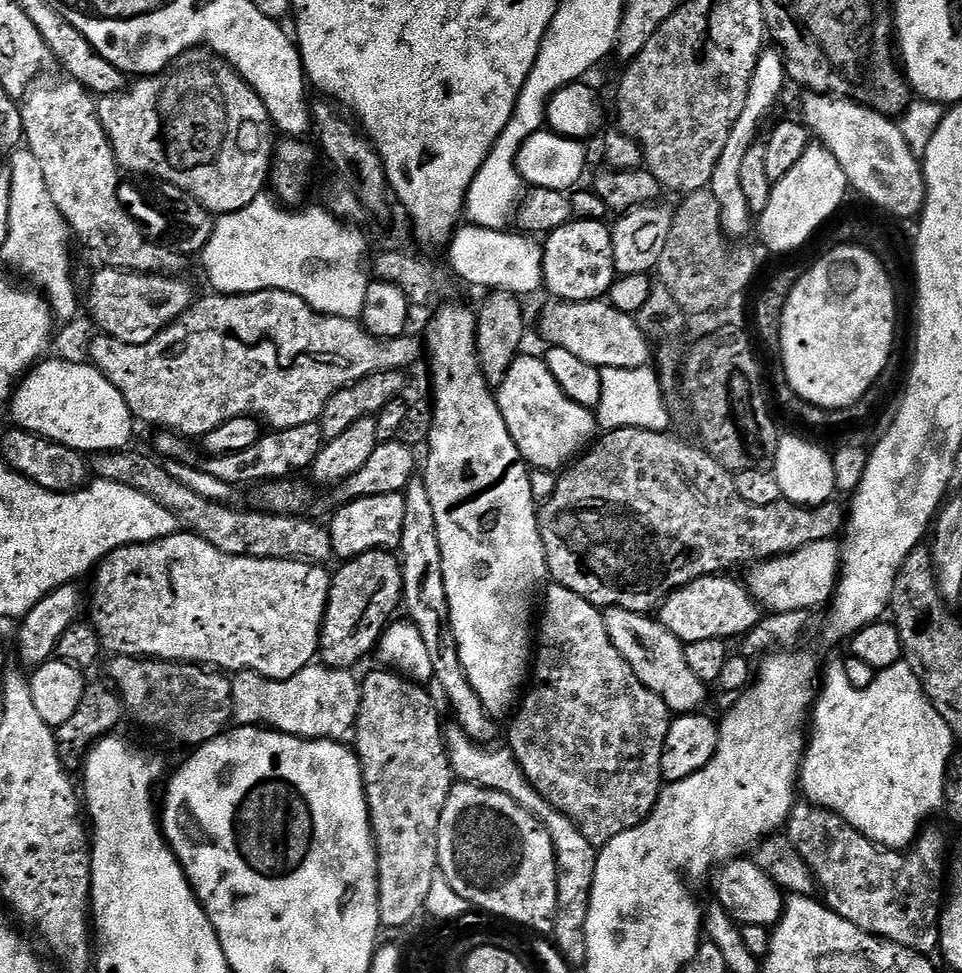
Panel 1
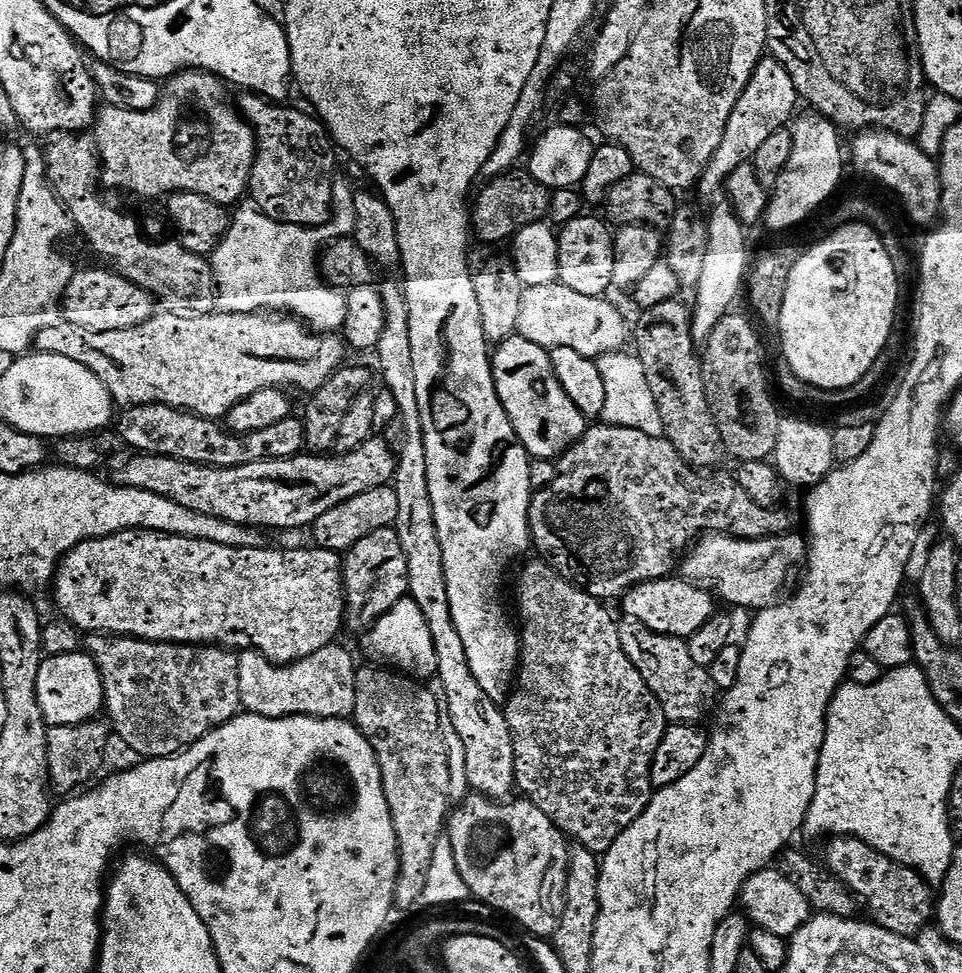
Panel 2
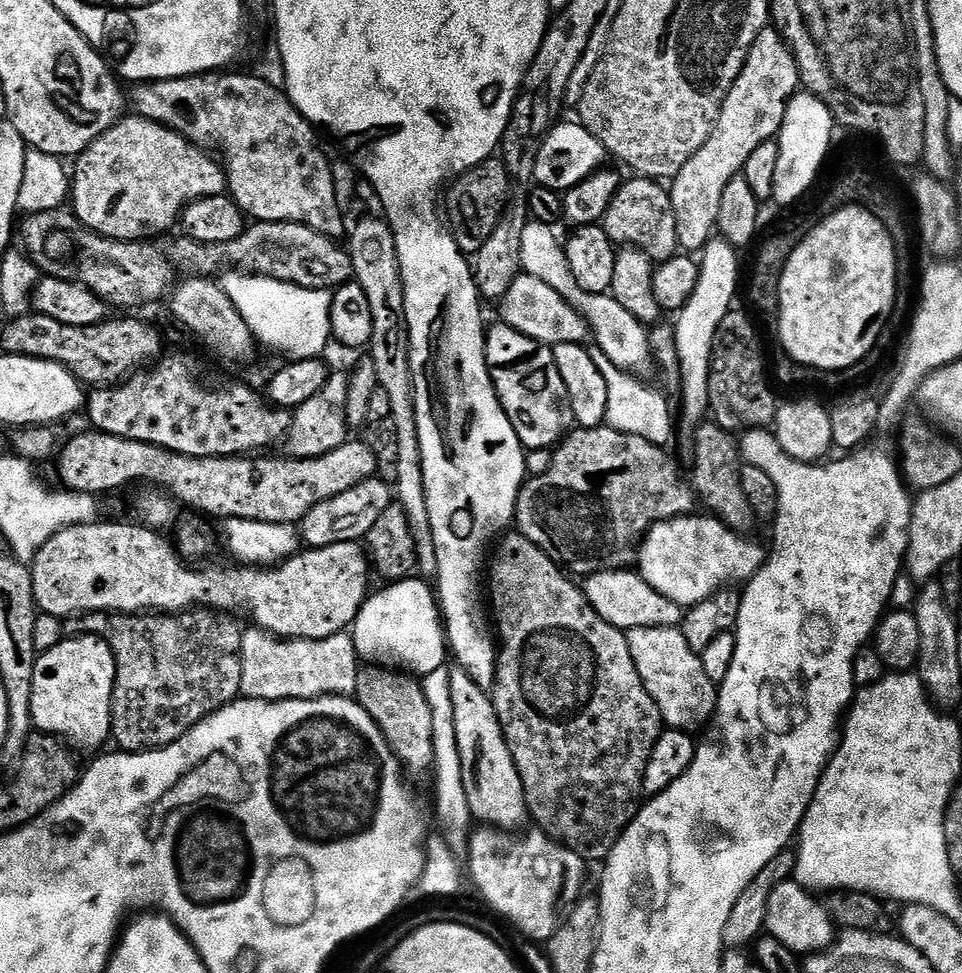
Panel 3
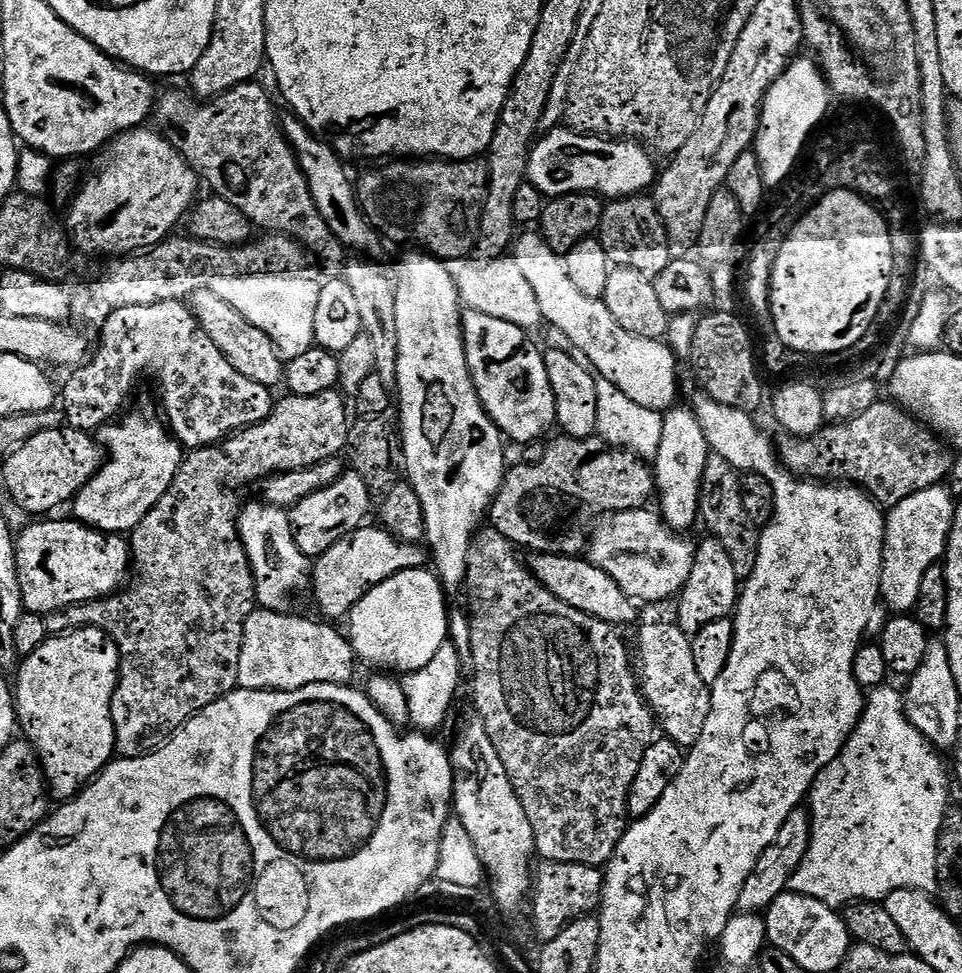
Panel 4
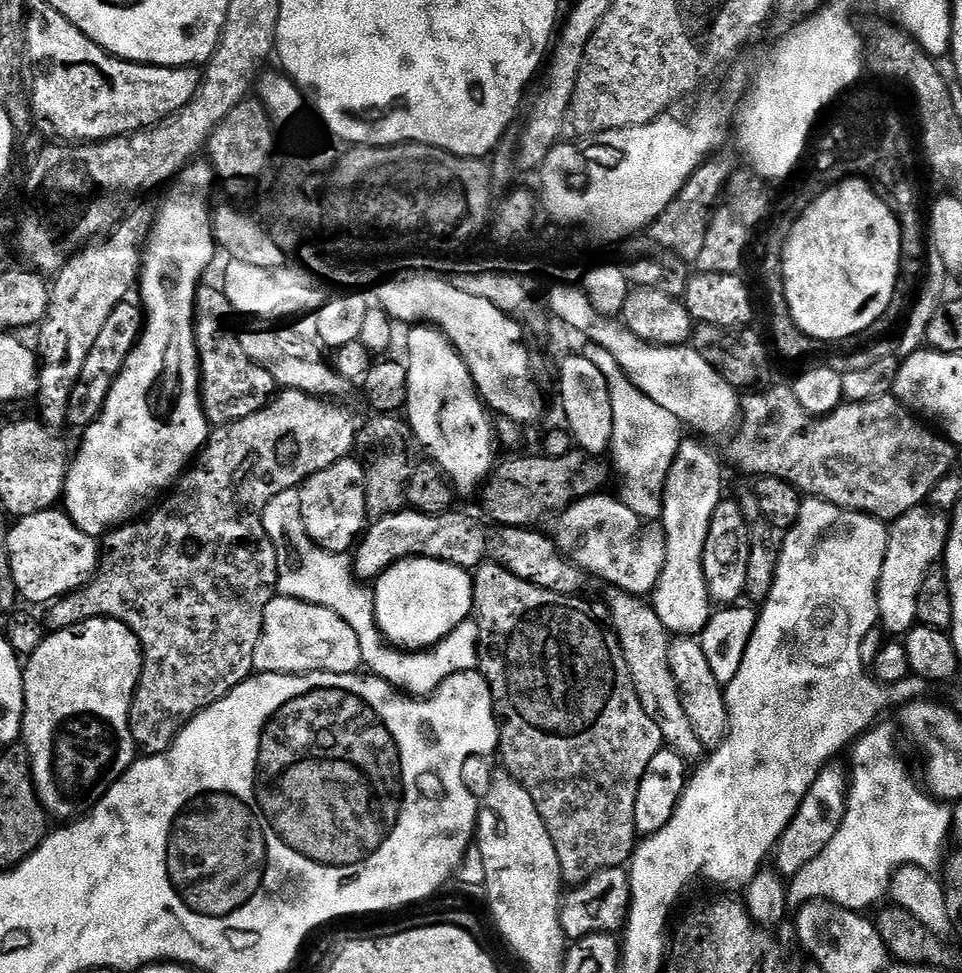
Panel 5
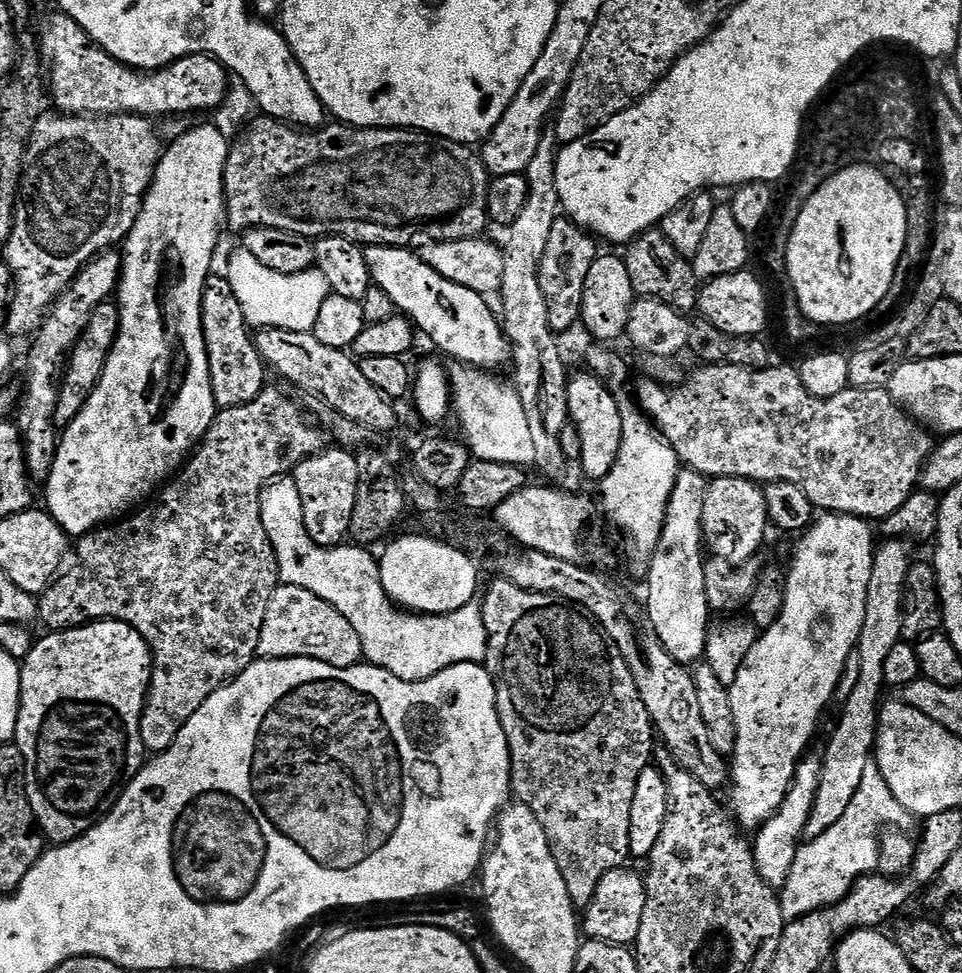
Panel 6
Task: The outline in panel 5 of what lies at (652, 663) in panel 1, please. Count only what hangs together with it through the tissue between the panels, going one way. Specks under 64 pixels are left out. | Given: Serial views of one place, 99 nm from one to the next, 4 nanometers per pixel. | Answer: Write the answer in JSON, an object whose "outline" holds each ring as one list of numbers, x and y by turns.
{"outline":[[676,638,669,643,670,670,680,687,680,696,686,706,686,718,690,718,690,726,694,726,694,734,698,734,698,742,702,742,705,750,714,750,728,737,728,704,724,700,725,689,714,678,714,670,710,670,710,662,706,662,706,654,702,650,699,639]]}

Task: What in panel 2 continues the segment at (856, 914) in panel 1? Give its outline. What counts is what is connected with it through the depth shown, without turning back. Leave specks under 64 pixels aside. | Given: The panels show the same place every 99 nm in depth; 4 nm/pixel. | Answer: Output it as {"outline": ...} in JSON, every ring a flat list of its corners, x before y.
{"outline":[[833,836,827,841,824,848,823,863,829,872,833,872,846,887,856,895,857,901,861,905,868,907,871,923,880,928,890,930,899,936,909,938,919,937,920,932,929,927,934,920,934,888,924,877,917,872,906,867,905,864,891,860,888,856,882,855,878,850,874,850,866,842,855,840,852,836]]}

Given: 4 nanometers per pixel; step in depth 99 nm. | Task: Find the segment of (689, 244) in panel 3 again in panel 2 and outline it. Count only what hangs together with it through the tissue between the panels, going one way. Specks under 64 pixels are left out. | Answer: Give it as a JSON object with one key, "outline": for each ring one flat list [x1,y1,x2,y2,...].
{"outline":[[771,54,765,55,758,62,746,90,742,90,742,98,738,98,738,106,734,106,730,122,726,122,726,134,722,134,718,150,714,150,714,158,710,158,704,173,700,175,698,191,701,198,711,202,719,201,725,195,728,176,734,174,738,166,749,163,755,157,758,146,762,146,762,142,766,142,774,130,785,127,793,119,792,111,796,104,798,97,794,78,790,78,782,62,778,62]]}

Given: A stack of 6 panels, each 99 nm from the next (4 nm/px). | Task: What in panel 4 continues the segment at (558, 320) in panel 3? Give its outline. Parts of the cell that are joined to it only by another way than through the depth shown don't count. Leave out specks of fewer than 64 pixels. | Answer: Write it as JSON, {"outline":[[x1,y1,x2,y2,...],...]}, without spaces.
{"outline":[[515,255,472,258,464,266,464,280,462,276,459,281,460,298,461,301,466,302,469,309,485,312,494,318,502,318,506,322,514,322,529,330,535,329,535,324,541,322,542,313,534,286,530,284,530,278,526,278,526,270,522,270]]}

